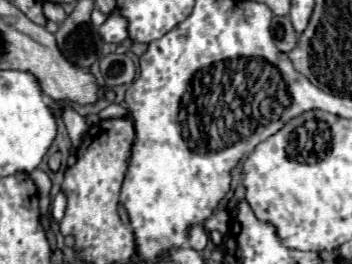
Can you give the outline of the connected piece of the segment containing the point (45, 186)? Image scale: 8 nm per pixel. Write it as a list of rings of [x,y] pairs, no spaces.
[[[36,169],[36,173],[30,173],[30,177],[34,179],[34,183],[36,183],[40,195],[48,195],[48,193],[50,193],[52,183],[50,183],[50,178],[47,173],[40,171],[40,169]]]

